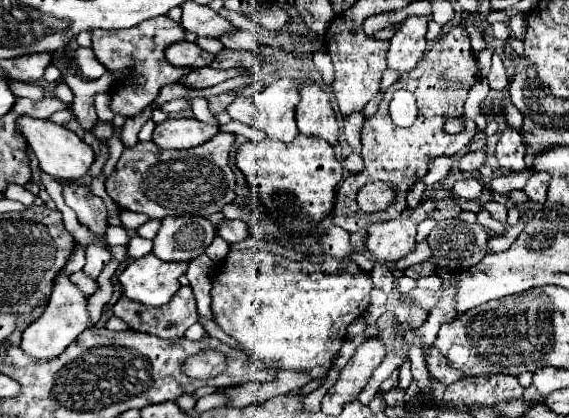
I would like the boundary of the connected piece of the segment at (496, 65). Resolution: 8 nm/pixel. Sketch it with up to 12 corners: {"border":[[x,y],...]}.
{"border":[[493,55],[493,67],[487,81],[493,89],[507,85],[499,55]]}

